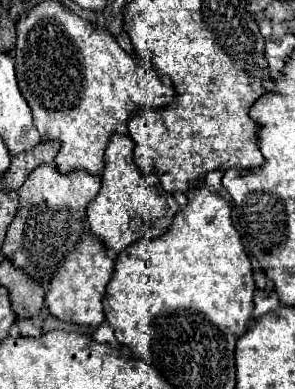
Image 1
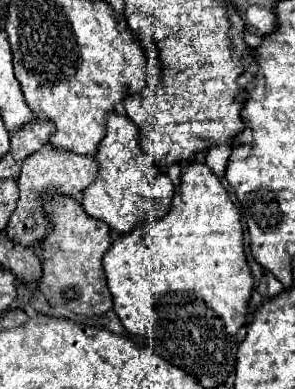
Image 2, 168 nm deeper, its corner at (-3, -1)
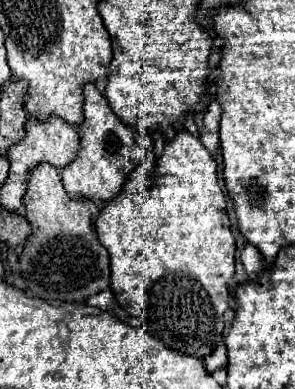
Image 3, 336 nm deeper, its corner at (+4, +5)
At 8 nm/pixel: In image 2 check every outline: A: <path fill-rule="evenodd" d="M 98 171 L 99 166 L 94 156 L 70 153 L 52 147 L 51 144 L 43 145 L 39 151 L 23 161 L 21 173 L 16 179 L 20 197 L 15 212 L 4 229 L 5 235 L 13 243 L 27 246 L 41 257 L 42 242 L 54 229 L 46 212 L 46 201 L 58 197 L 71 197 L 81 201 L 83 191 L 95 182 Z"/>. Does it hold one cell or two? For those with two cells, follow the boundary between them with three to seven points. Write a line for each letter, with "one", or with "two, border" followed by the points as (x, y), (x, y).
A: one

